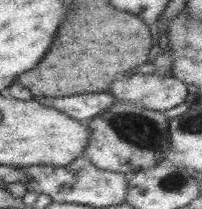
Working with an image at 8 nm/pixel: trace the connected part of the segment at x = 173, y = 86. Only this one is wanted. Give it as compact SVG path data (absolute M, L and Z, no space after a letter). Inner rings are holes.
M128 75L110 85L114 99L163 112L185 101L186 84L171 75Z

